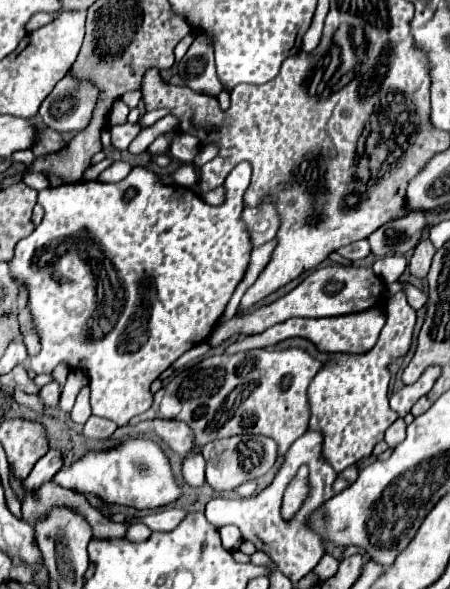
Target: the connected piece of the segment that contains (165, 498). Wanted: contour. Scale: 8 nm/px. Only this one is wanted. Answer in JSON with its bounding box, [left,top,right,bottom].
[52,439,180,509]

